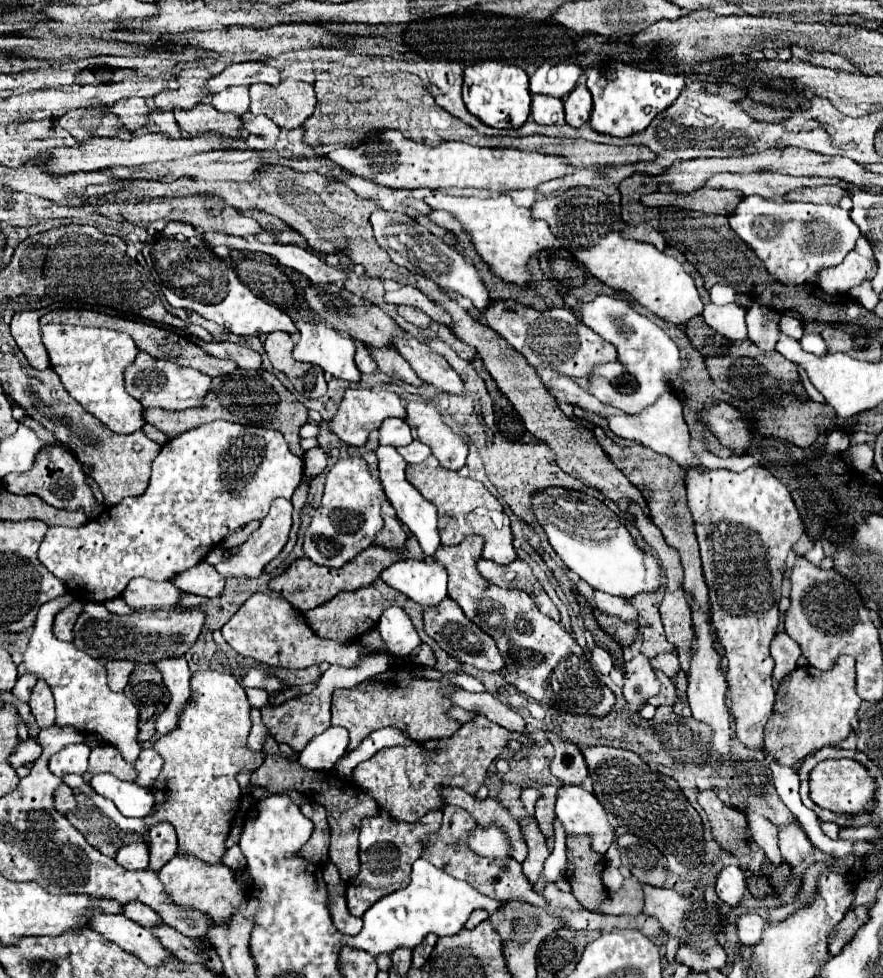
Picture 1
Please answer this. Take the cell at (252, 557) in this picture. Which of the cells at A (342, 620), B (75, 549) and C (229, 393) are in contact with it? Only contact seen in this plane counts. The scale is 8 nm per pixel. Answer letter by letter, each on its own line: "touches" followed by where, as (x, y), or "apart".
A: apart
B: touches (271, 503)
C: apart

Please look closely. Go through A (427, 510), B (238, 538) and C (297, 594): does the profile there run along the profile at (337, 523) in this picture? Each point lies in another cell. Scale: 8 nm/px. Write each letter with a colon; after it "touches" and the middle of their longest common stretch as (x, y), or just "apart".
A: touches (380, 482)
B: apart
C: touches (335, 567)

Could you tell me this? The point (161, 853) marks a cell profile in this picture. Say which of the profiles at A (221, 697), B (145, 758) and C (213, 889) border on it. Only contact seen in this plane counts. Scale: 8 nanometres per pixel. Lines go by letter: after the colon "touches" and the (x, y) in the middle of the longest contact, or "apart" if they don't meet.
A: touches (171, 826)
B: apart
C: touches (168, 862)

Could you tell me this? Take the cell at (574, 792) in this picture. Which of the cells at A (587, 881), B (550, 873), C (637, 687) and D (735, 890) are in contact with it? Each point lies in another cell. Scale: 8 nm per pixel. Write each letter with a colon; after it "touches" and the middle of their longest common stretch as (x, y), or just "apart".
A: touches (582, 834)
B: touches (562, 823)
C: apart
D: apart

